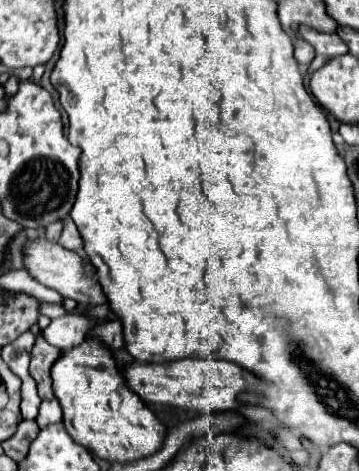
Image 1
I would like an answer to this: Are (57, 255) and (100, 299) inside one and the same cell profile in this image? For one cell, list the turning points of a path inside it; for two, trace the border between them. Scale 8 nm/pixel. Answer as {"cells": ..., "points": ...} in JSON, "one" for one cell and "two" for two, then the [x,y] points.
{"cells":"one","points":[[70,276]]}

